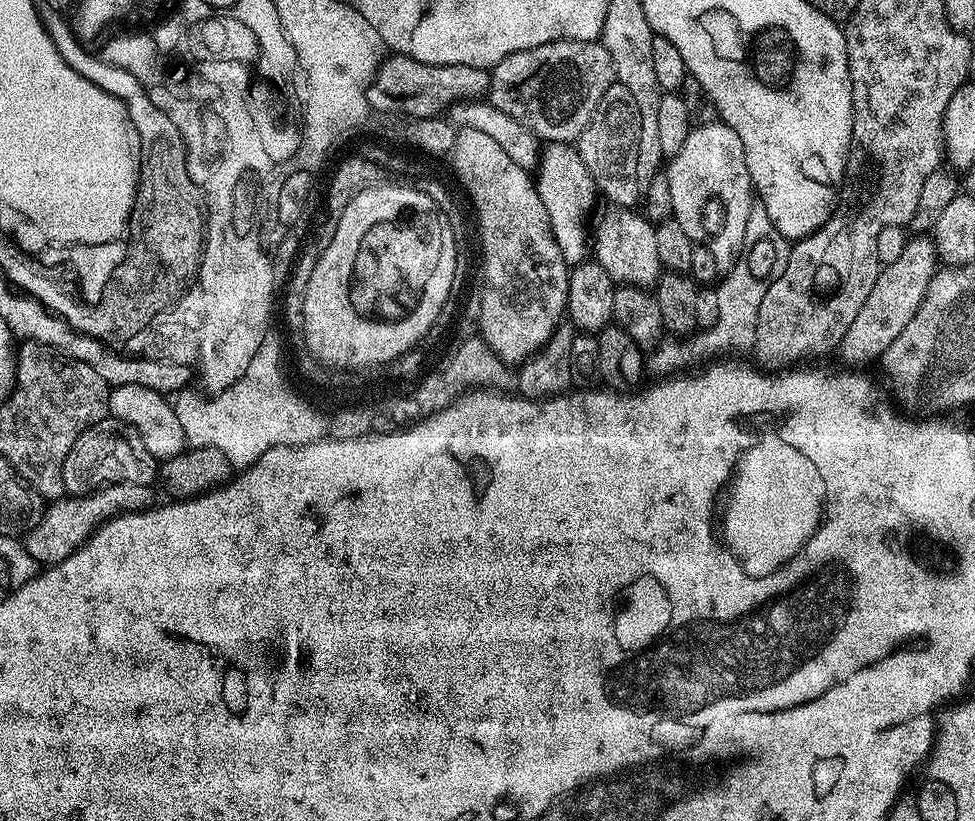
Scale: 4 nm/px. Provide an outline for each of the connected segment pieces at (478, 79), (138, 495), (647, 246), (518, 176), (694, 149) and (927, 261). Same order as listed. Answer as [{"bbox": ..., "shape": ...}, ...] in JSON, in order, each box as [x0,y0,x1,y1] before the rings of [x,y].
[{"bbox":[371,54,490,117],"shape":[[[392,54],[380,63],[371,91],[388,100],[400,103],[401,113],[409,116],[433,117],[440,108],[463,101],[479,101],[487,93],[490,83],[489,69],[461,64],[427,64],[409,56]]]},{"bbox":[23,482,153,566],"shape":[[[118,482],[97,492],[90,492],[87,496],[65,495],[59,500],[53,500],[43,509],[36,525],[29,528],[23,537],[23,555],[35,561],[40,566],[51,566],[62,562],[74,549],[87,542],[100,525],[113,520],[126,512],[144,512],[153,507],[153,489],[147,484],[132,482]]]},{"bbox":[595,208,662,288],"shape":[[[632,208],[608,210],[596,228],[595,263],[603,266],[613,282],[620,286],[648,288],[655,285],[662,265],[654,243],[654,224],[644,214]]]},{"bbox":[457,130,570,366],"shape":[[[479,130],[457,131],[457,167],[479,204],[487,244],[484,332],[510,366],[533,356],[552,336],[568,306],[570,265],[562,258],[529,169],[515,164],[497,142]]]},{"bbox":[666,122,754,270],"shape":[[[723,122],[704,124],[693,127],[688,133],[686,142],[676,156],[671,157],[666,164],[668,180],[666,186],[670,190],[672,199],[671,215],[681,222],[700,220],[700,228],[705,232],[706,243],[710,254],[714,254],[714,262],[718,262],[720,269],[724,270],[737,259],[740,247],[744,245],[746,234],[746,218],[750,218],[750,210],[754,203],[754,189],[752,179],[746,170],[746,158],[742,150],[742,138],[730,130]]]},{"bbox":[838,235,938,361],"shape":[[[931,235],[916,236],[907,239],[904,243],[902,254],[889,265],[883,266],[878,274],[878,282],[874,282],[874,290],[870,290],[866,302],[862,302],[862,308],[850,322],[850,330],[842,338],[838,349],[848,360],[872,360],[879,361],[880,357],[902,334],[906,322],[914,318],[922,298],[932,281],[932,275],[938,270],[938,257],[936,244]]]}]

